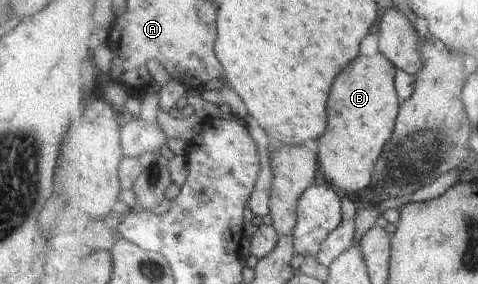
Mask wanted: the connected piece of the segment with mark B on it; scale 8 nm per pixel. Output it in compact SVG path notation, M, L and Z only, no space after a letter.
M379 50L373 56L360 56L346 74L338 76L330 100L330 128L317 140L321 176L334 188L353 193L372 184L376 162L393 139L401 115L398 70L397 64Z

